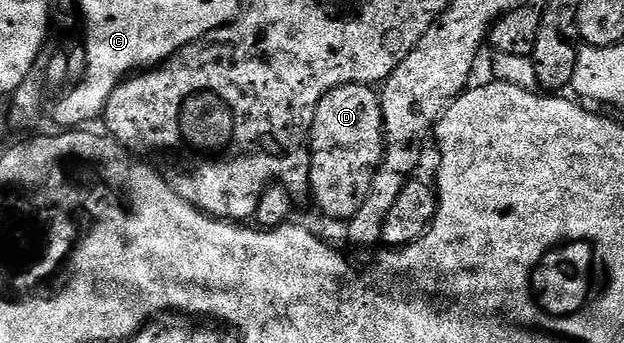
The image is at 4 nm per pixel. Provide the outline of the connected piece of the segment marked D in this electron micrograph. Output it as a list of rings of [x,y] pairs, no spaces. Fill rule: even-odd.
[[[333,86],[314,112],[310,196],[328,218],[352,218],[366,200],[384,155],[379,93],[371,86]]]

